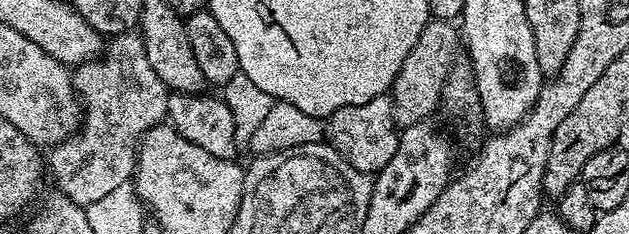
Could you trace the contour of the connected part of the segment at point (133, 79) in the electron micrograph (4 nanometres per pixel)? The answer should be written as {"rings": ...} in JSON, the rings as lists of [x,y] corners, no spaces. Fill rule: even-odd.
{"rings":[[[134,30],[122,31],[120,35],[114,36],[106,44],[101,57],[92,59],[90,63],[78,64],[73,71],[73,82],[75,94],[79,96],[85,112],[82,124],[74,135],[50,148],[51,156],[46,156],[45,163],[49,168],[49,175],[55,178],[55,183],[59,186],[56,187],[58,194],[72,199],[78,207],[85,209],[134,176],[139,141],[150,127],[156,127],[166,120],[169,92],[161,77],[153,73],[149,57],[145,57],[143,36]]]}

